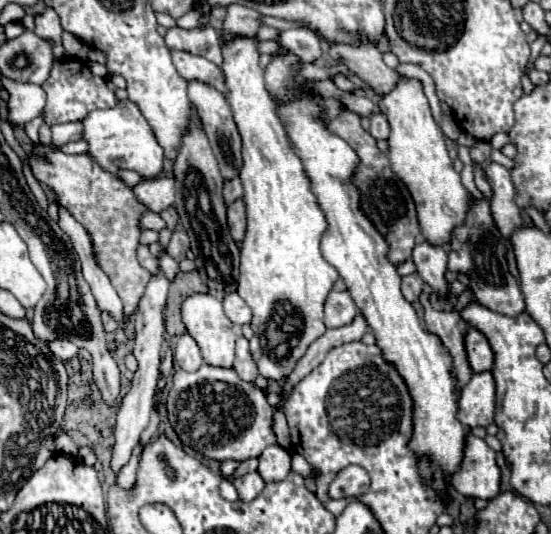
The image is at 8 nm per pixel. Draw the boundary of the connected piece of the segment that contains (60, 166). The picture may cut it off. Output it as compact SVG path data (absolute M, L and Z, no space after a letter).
M46 146L34 148L34 158L32 158L32 174L36 180L52 188L56 198L62 202L64 208L72 212L72 216L90 232L92 244L94 244L94 256L98 266L106 272L110 278L112 286L124 300L124 312L126 318L122 322L114 320L108 312L102 312L102 322L108 332L124 328L128 322L128 316L134 312L138 306L138 300L142 298L142 292L150 280L150 272L140 266L136 258L136 250L140 246L140 228L138 220L148 208L136 198L130 186L122 182L112 172L106 172L100 164L96 164L90 156L68 156L58 150L50 150Z

